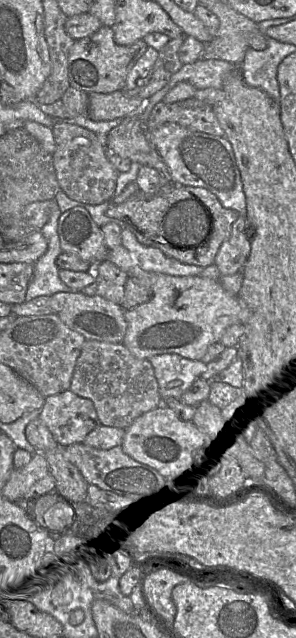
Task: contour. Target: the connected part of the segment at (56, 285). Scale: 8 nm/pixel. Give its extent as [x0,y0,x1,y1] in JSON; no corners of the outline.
[25,199,78,301]

